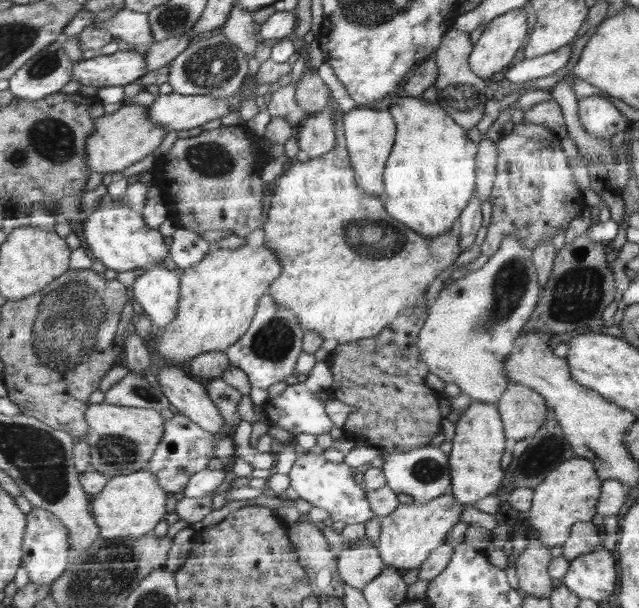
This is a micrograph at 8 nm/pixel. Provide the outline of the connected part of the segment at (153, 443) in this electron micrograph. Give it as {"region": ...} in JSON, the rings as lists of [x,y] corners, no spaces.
{"region":[[[93,404],[88,408],[86,421],[90,431],[82,440],[91,448],[90,468],[108,479],[144,470],[164,437],[164,419],[150,409]]]}

